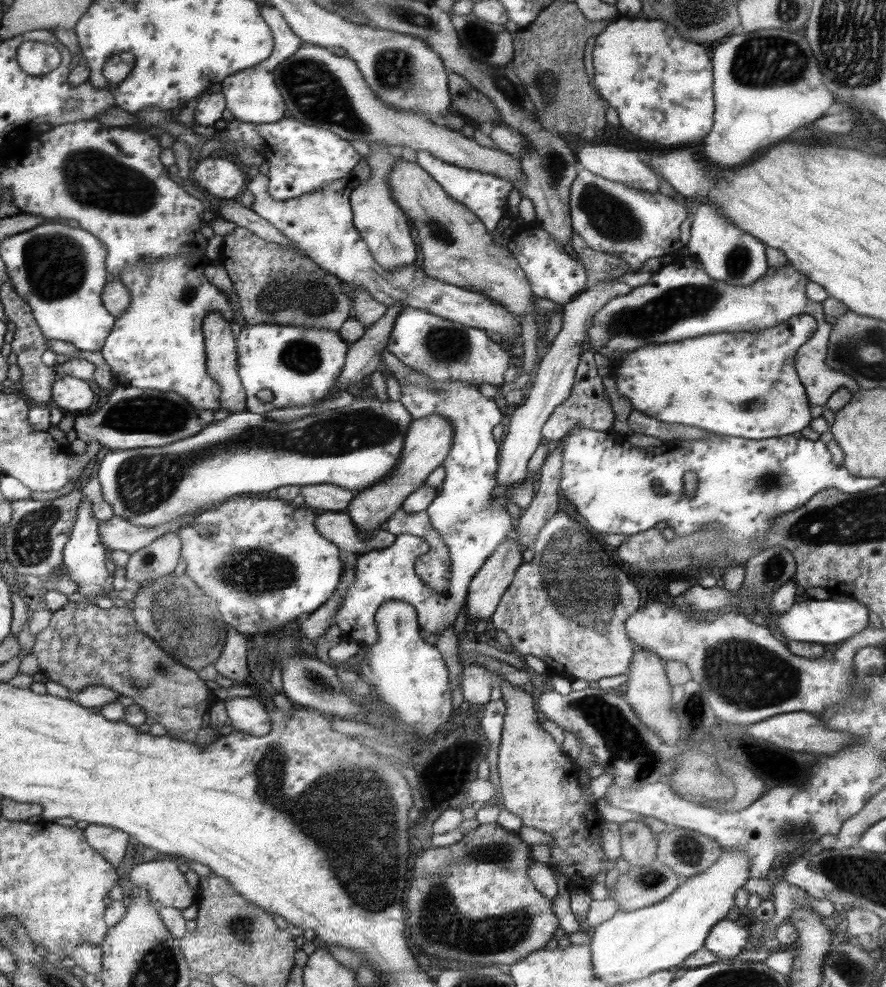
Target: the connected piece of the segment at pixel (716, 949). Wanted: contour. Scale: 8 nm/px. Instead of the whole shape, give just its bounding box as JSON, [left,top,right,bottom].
[704,918,748,961]

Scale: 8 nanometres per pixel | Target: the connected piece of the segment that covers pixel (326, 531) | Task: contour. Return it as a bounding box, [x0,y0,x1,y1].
[315,512,396,553]

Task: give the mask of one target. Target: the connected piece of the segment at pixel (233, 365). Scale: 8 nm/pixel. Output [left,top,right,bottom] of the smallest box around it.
[203,311,247,412]

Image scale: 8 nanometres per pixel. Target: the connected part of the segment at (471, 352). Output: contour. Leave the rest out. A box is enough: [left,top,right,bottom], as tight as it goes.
[387,307,510,388]

